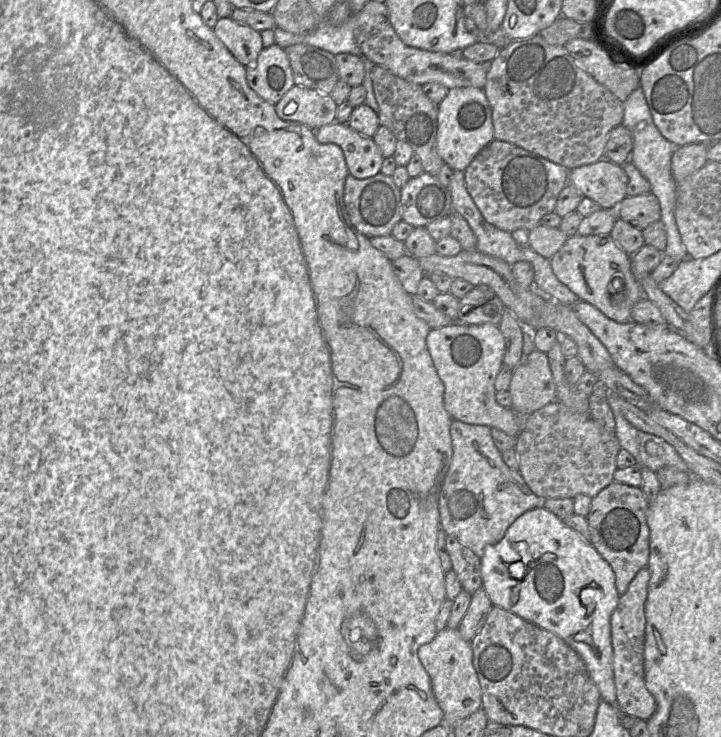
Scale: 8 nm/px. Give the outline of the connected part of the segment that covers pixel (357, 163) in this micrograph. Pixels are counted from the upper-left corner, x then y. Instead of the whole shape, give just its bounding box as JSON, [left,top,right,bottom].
[313,121,384,179]

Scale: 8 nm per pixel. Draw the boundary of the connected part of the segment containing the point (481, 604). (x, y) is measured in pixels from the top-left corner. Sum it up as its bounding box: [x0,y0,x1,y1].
[458,587,493,642]

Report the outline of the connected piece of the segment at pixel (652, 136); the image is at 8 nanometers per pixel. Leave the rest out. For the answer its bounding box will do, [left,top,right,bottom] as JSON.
[622,86,688,261]

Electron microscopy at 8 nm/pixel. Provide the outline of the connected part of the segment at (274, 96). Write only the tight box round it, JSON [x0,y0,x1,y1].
[245,44,295,105]

